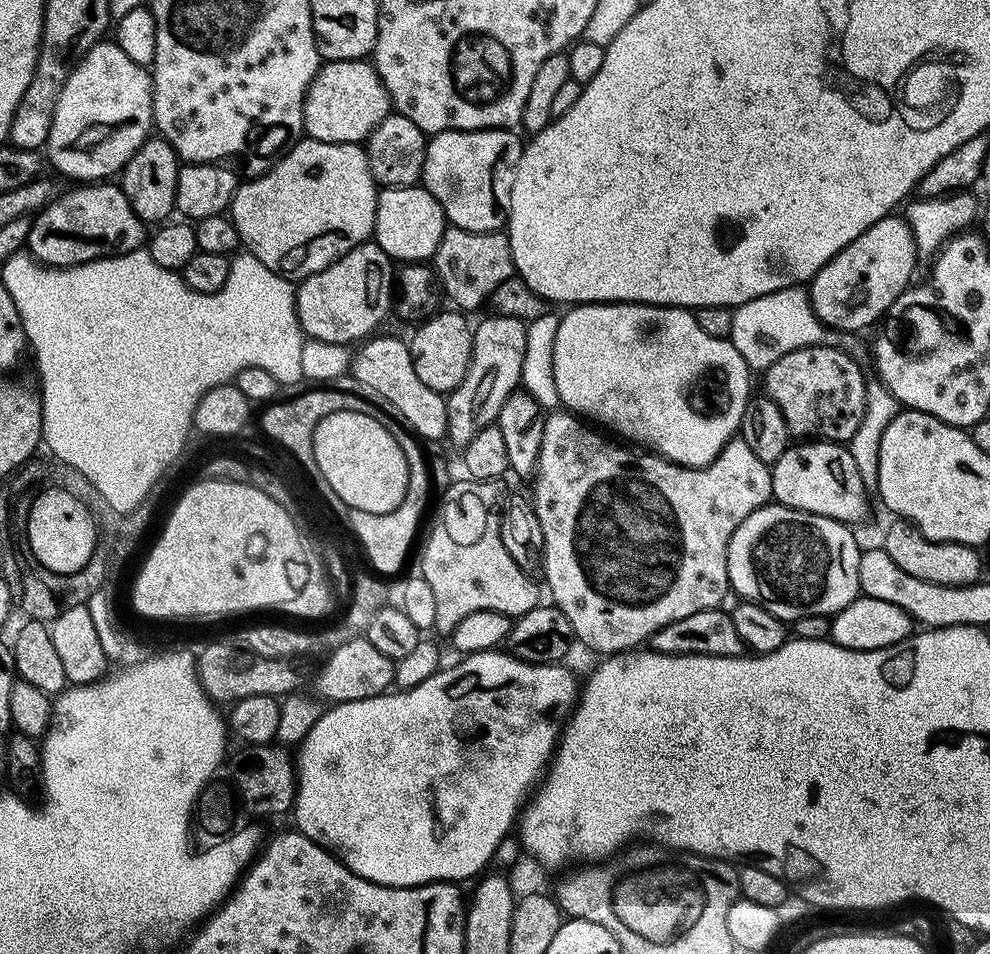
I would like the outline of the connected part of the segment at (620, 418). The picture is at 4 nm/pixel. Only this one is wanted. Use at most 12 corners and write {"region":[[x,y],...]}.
{"region":[[689,309],[560,316],[561,405],[701,468],[749,366]]}

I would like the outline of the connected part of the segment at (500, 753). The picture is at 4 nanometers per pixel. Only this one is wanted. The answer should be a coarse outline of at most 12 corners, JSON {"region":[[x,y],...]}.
{"region":[[469,652],[333,703],[298,831],[387,888],[479,877],[576,707]]}

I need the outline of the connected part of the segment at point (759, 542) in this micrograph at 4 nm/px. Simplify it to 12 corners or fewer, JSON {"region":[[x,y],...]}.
{"region":[[769,502],[728,583],[785,622],[861,595],[849,525]]}

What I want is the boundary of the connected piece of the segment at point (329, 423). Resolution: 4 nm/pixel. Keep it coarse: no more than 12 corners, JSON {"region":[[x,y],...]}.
{"region":[[324,416],[312,457],[348,510],[386,514],[406,458],[374,416]]}

